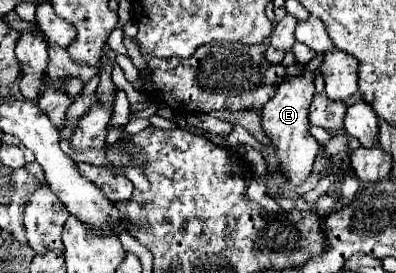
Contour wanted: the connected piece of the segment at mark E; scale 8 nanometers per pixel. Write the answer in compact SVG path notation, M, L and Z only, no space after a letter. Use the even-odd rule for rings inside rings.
M317 54L311 62L303 64L305 72L301 76L291 76L283 84L279 84L277 90L275 90L275 96L261 110L261 118L263 118L261 124L267 132L267 136L271 138L271 142L275 144L275 148L277 148L281 172L295 184L303 182L309 176L315 154L321 148L319 142L309 134L309 128L311 128L309 108L311 108L311 98L315 96L315 84L313 84L315 74L319 72L323 58L325 58L325 54Z

